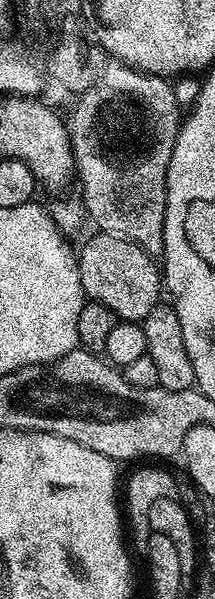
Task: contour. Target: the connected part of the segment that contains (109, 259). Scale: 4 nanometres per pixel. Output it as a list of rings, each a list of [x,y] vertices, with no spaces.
[[[99,231],[93,234],[78,249],[76,259],[85,298],[108,307],[116,319],[143,323],[146,315],[162,301],[162,269],[157,258],[121,237]]]

